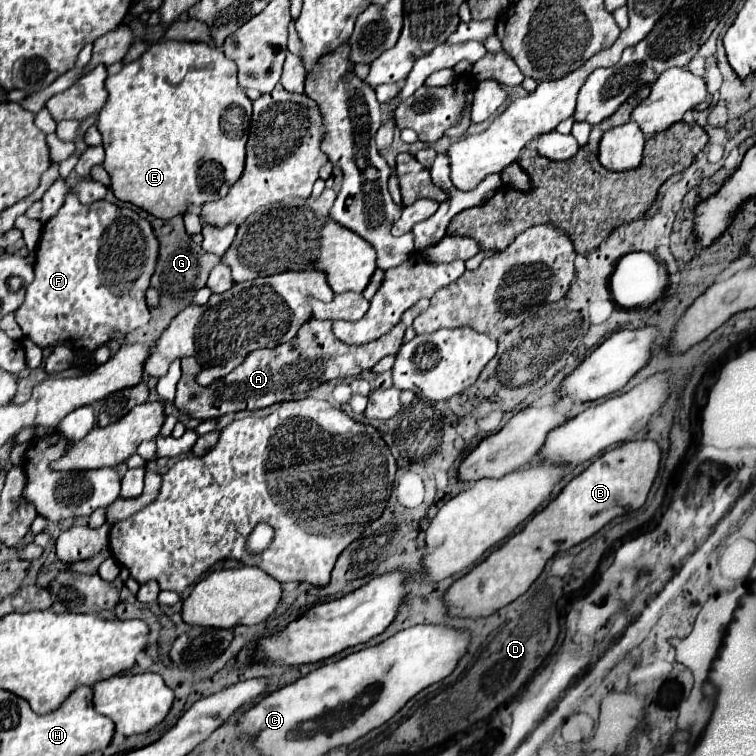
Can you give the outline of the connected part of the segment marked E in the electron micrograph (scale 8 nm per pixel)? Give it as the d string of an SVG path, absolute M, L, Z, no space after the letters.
M159 40L159 42L151 44L141 58L137 58L131 64L125 64L119 74L109 76L105 80L105 88L109 92L109 98L107 98L105 106L101 108L101 112L99 112L97 128L99 128L101 136L103 136L103 148L105 148L103 168L111 176L111 190L113 190L117 200L131 202L131 204L143 208L145 212L153 214L155 218L167 220L167 218L173 218L177 214L185 214L189 206L203 206L205 202L223 198L229 192L229 188L237 182L237 178L241 178L243 168L245 168L245 144L247 144L247 138L249 138L247 112L251 112L251 100L247 98L245 90L237 82L237 66L235 66L235 62L229 60L223 54L221 48L213 48L213 46L203 44L203 42Z

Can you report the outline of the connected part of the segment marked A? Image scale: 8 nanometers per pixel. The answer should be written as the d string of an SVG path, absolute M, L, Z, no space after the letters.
M420 299L417 302L417 306L411 306L411 308L401 316L401 322L399 322L393 330L389 330L389 334L385 334L385 338L377 338L377 342L369 342L369 346L345 346L345 344L333 334L333 322L311 318L311 322L305 322L305 324L301 326L299 334L297 334L291 342L285 342L285 344L281 344L281 346L277 346L277 348L271 348L271 350L265 348L265 350L257 350L257 352L249 354L249 356L243 360L243 364L239 364L231 374L227 374L223 380L219 380L219 382L215 382L215 384L211 384L211 386L207 386L207 388L203 388L203 386L199 386L199 384L195 384L195 382L189 382L189 384L181 382L181 386L189 386L189 390L187 390L189 394L185 394L185 392L181 394L181 390L179 390L177 402L183 400L183 402L193 402L193 404L185 404L185 406L181 404L181 406L177 406L177 408L189 410L187 414L193 416L193 418L211 420L211 418L219 418L219 416L223 416L223 414L227 414L227 412L269 408L269 406L273 406L275 402L281 402L281 400L283 400L285 396L289 396L289 394L313 390L313 388L317 388L317 386L321 386L321 384L325 384L325 382L329 382L329 380L339 378L339 376L341 376L341 378L359 376L359 374L363 374L365 370L371 370L383 356L397 354L405 330L413 324L415 316L427 310L429 306L429 299Z

